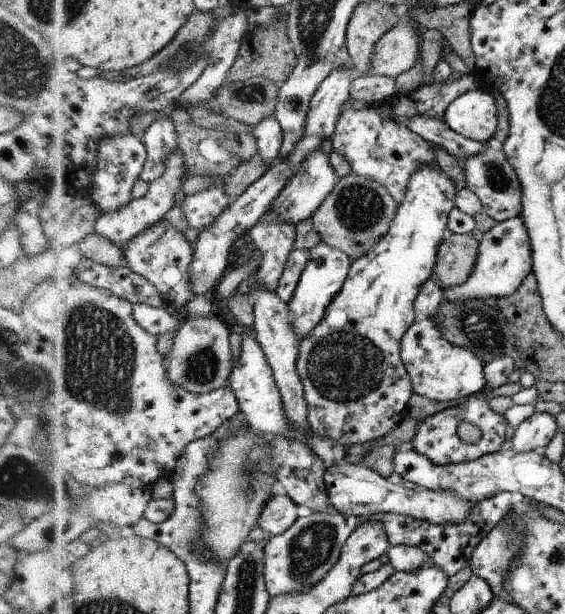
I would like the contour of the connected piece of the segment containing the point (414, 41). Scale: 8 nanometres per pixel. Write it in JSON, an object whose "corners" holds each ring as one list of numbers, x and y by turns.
{"corners":[[408,18,408,24,396,24,389,32,386,32,376,42,370,75,383,75,386,77,398,77,404,72,410,71,414,64,421,59,421,38,418,25]]}

